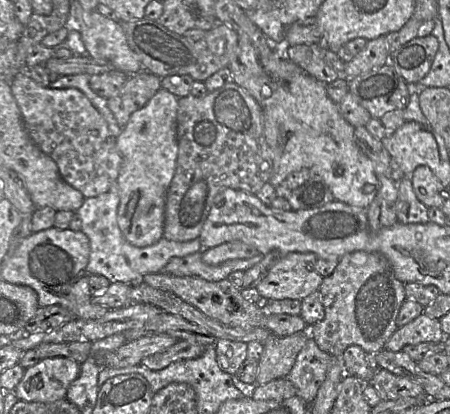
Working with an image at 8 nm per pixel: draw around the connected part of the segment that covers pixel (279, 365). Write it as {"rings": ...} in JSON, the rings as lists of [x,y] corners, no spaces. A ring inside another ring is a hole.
{"rings":[[[308,330],[280,337],[271,335],[264,342],[264,352],[259,359],[257,385],[285,378],[293,368],[296,358],[310,338]]]}

